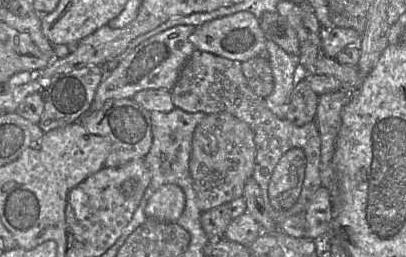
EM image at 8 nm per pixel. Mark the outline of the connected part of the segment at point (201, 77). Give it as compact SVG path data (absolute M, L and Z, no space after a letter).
M194 50L170 92L174 106L187 113L228 113L248 124L253 131L256 147L253 179L260 188L268 214L281 226L287 217L305 212L315 192L322 186L321 139L315 121L297 127L287 119L277 118L268 110L264 99L257 96L249 86L242 73L241 62L199 50Z

